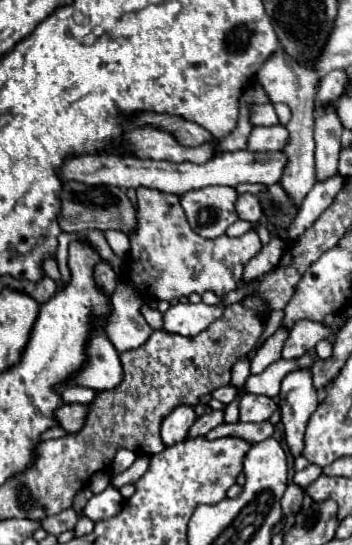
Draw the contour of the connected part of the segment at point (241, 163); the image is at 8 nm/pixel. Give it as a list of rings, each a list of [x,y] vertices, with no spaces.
[[[226,152],[220,154],[206,164],[192,162],[166,162],[166,160],[140,160],[134,156],[110,156],[110,154],[94,154],[94,156],[70,156],[60,168],[62,180],[76,180],[82,184],[108,184],[118,188],[154,188],[168,194],[184,194],[190,190],[200,190],[206,186],[238,186],[242,182],[250,184],[276,184],[286,166],[284,152]]]

